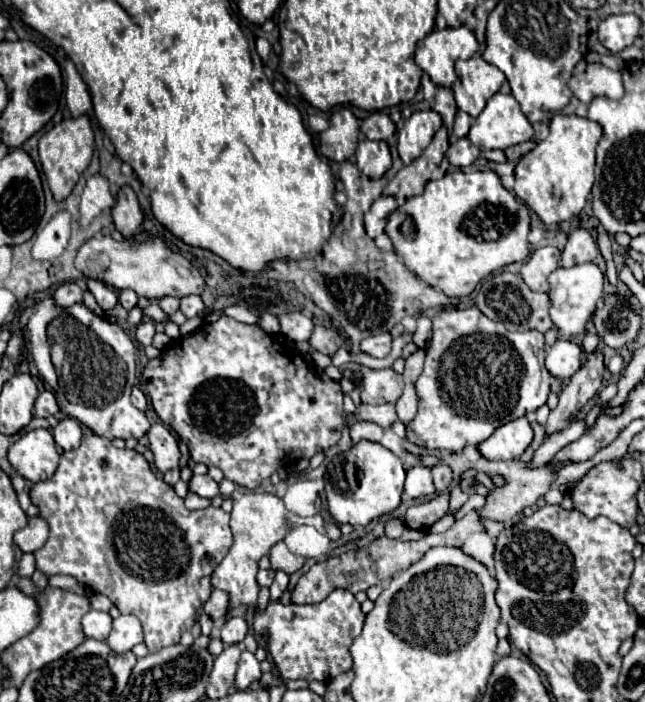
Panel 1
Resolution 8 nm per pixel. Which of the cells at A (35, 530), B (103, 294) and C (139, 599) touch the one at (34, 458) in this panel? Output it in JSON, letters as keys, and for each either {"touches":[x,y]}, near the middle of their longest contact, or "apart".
{"A":"apart","B":"apart","C":{"touches":[53,472]}}

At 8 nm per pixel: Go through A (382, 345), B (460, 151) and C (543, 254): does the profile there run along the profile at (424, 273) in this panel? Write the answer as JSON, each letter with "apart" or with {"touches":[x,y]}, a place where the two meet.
{"A":"apart","B":{"touches":[464,166]},"C":{"touches":[525,258]}}

